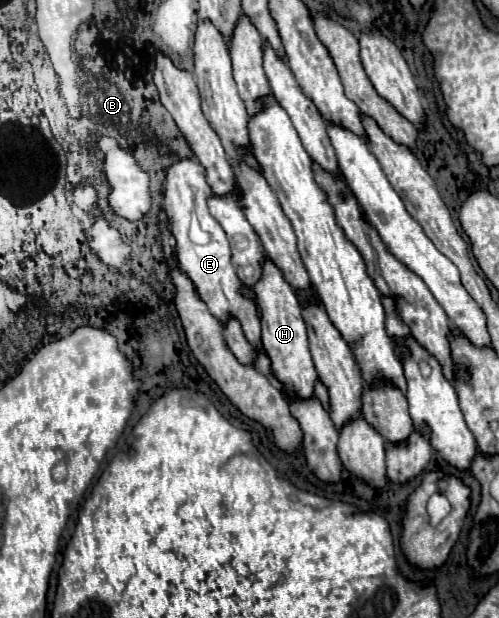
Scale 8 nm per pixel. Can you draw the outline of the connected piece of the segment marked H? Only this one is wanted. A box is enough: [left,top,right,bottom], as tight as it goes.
[254,260,318,398]

